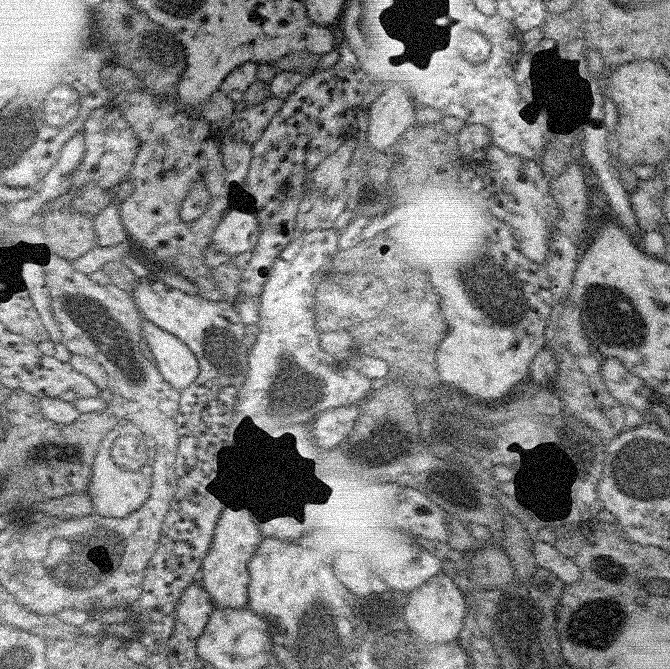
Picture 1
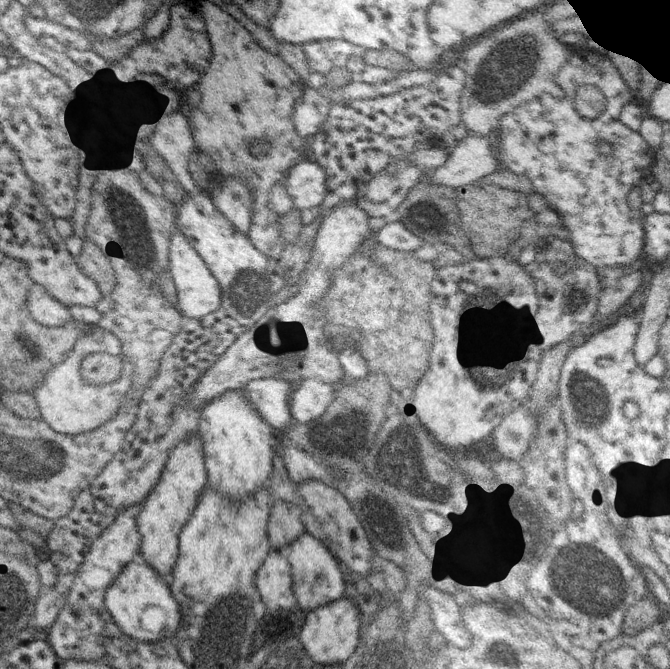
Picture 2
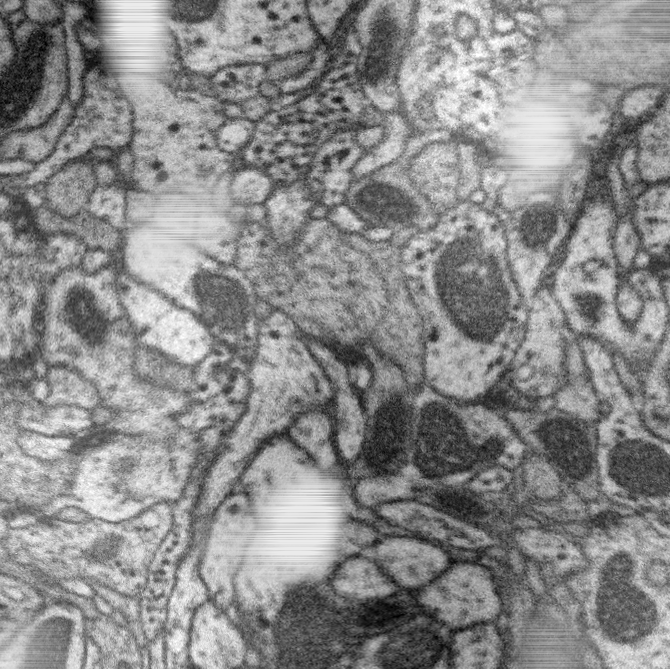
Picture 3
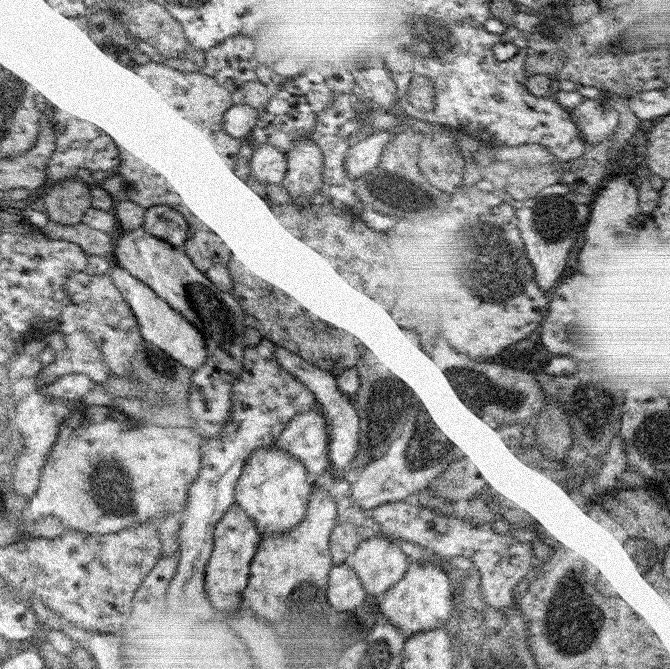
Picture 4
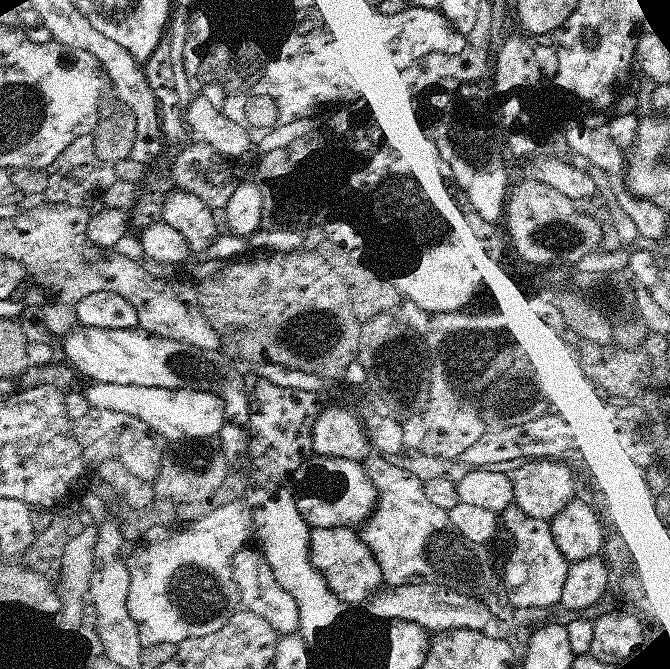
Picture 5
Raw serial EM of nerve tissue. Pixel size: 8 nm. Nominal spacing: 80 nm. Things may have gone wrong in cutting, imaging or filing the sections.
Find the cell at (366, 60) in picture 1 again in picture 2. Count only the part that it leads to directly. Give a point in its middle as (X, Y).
(508, 70)

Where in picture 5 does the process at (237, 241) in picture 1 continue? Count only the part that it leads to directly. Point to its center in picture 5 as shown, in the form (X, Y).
(163, 243)

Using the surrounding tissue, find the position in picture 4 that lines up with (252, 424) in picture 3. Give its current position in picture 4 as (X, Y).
(241, 446)

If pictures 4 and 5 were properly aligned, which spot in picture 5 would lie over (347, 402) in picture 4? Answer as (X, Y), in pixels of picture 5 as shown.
(361, 391)

